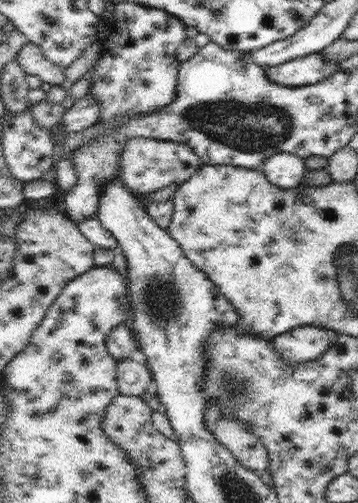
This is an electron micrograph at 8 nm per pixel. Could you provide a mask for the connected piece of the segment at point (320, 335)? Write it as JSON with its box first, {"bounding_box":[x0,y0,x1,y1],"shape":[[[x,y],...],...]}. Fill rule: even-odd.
{"bounding_box":[275,326,338,365],"shape":[[[302,326],[275,338],[276,349],[288,365],[301,365],[317,361],[331,349],[338,334],[326,327]]]}

